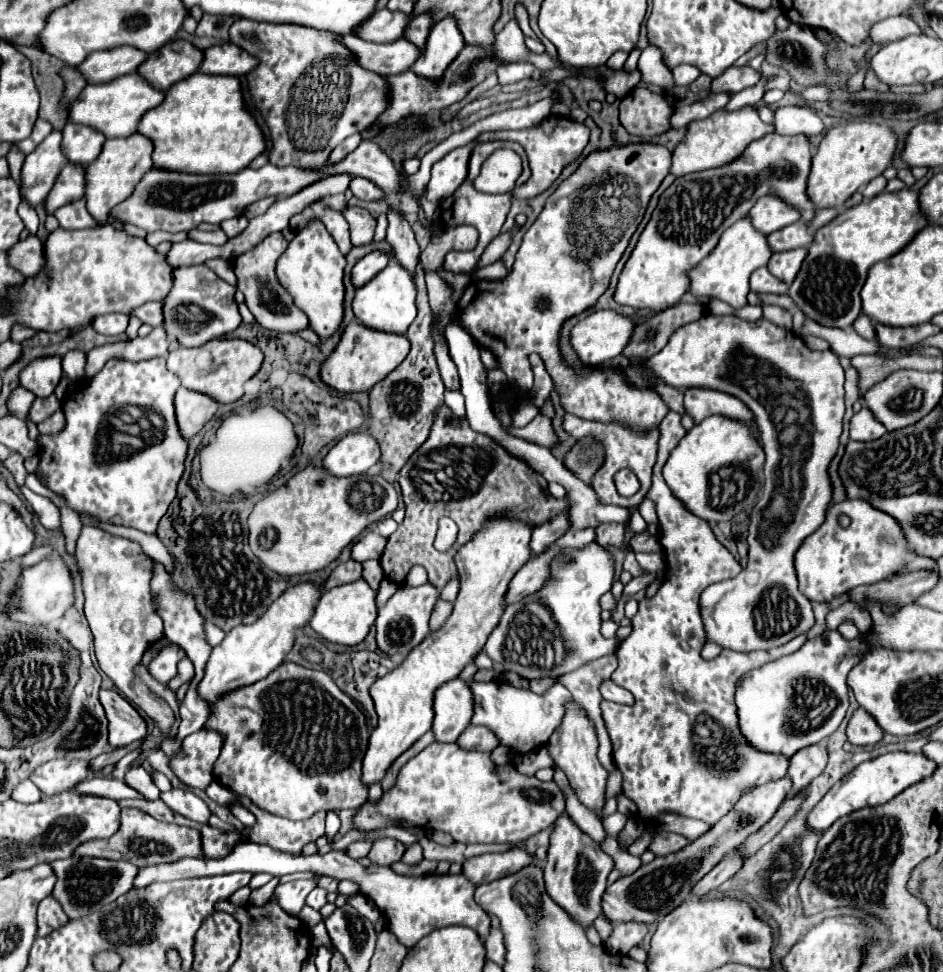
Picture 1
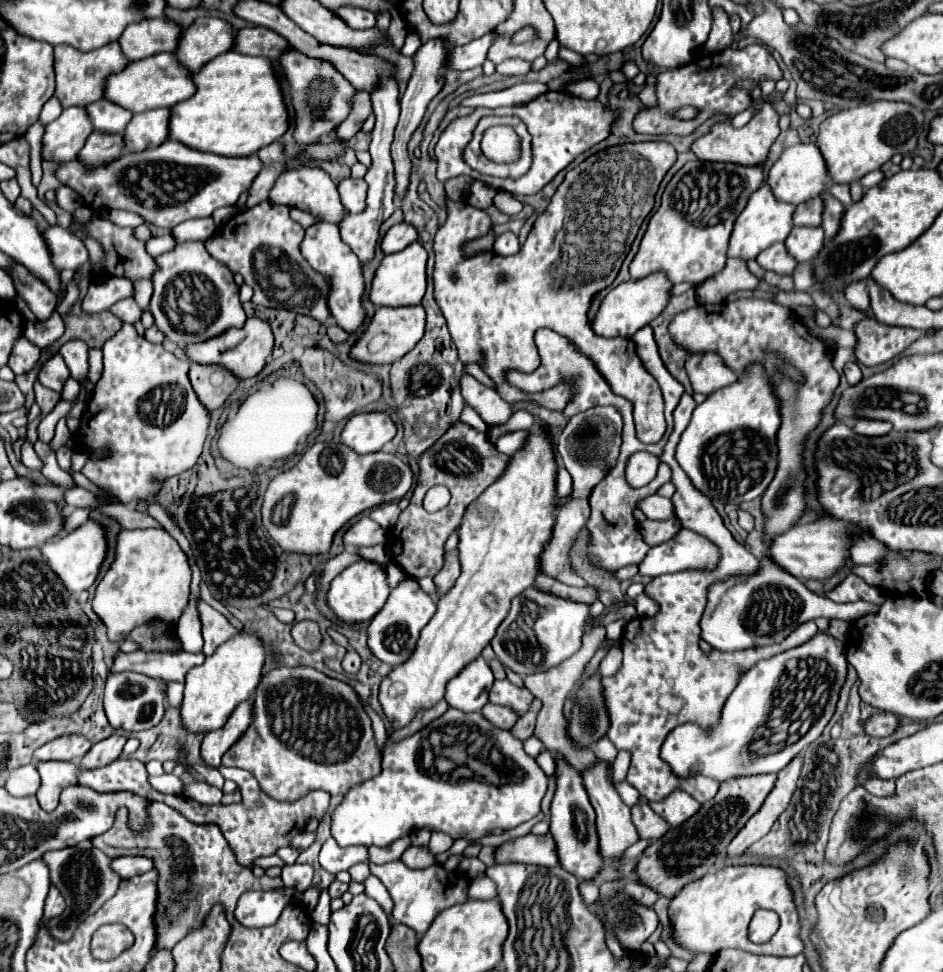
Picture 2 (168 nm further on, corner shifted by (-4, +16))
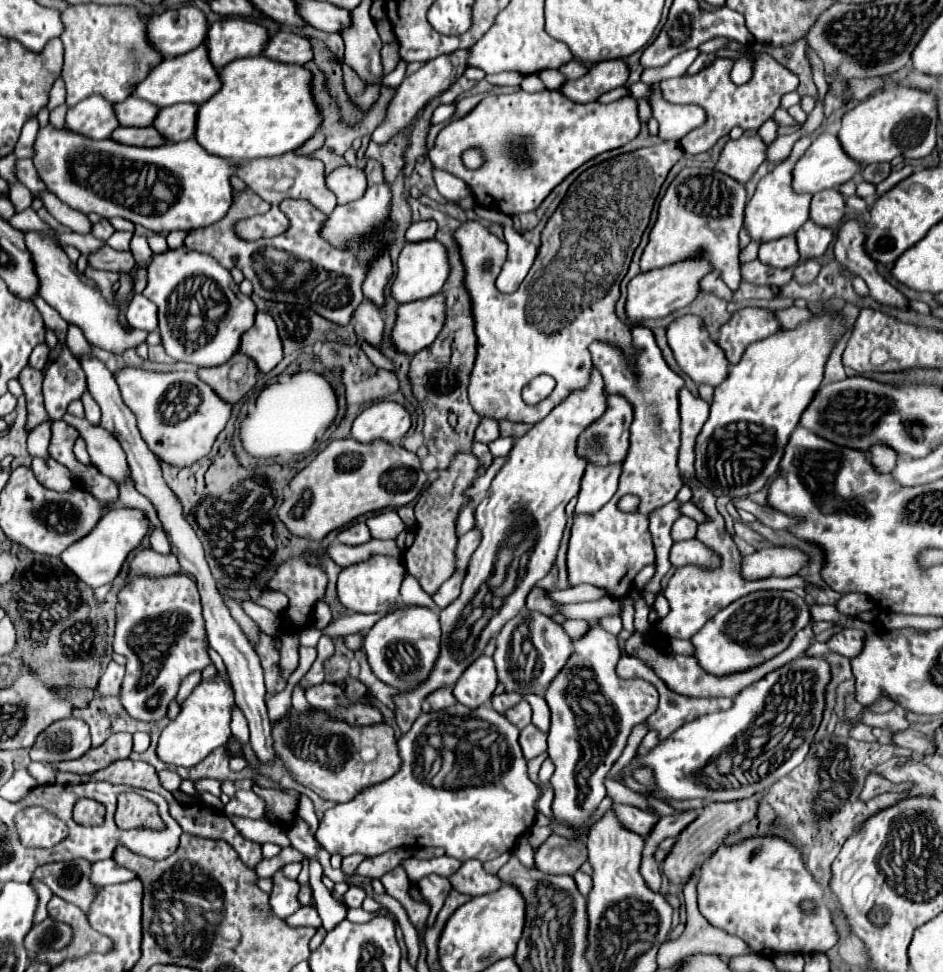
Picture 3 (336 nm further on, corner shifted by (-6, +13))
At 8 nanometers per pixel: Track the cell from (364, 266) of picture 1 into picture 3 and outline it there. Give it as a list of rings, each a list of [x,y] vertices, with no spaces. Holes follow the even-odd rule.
[[[418,221],[412,223],[406,231],[406,241],[410,243],[418,243],[418,241],[426,241],[432,239],[436,233],[436,223],[434,221]]]

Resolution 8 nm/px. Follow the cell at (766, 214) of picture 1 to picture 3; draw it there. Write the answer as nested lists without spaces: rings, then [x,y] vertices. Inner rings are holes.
[[[820,133],[812,145],[806,149],[806,153],[796,161],[794,171],[792,171],[792,187],[796,193],[820,193],[824,189],[834,189],[840,187],[842,183],[850,181],[854,173],[860,169],[856,161],[852,161],[840,147],[840,141],[836,135],[830,133]]]

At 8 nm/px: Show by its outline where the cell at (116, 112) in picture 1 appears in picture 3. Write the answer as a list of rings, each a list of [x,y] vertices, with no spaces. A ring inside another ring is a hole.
[[[200,45],[184,55],[178,57],[170,57],[170,59],[162,59],[162,63],[158,63],[144,81],[138,83],[138,87],[134,89],[134,97],[144,99],[156,107],[170,107],[176,103],[204,103],[206,99],[210,99],[216,91],[220,89],[220,79],[218,79],[218,71],[208,63],[208,55],[206,55],[206,47]]]

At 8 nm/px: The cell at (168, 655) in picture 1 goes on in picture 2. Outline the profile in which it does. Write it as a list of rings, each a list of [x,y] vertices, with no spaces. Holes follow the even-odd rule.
[[[118,652],[114,656],[114,664],[110,672],[136,670],[152,678],[184,682],[186,672],[192,666],[198,666],[202,662],[204,662],[204,654],[190,654],[190,652],[178,652],[178,654],[172,654],[172,652],[132,652],[132,654]]]

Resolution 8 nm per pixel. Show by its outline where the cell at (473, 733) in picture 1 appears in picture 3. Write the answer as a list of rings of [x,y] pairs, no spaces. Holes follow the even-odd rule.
[[[522,699],[518,705],[514,705],[512,709],[508,709],[506,713],[504,713],[504,717],[514,725],[514,727],[518,727],[518,729],[524,729],[528,723],[530,723],[530,717],[532,717],[532,709],[530,709],[530,705]]]

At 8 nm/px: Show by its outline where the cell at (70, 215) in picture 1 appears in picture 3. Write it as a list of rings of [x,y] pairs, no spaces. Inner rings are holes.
[[[19,159],[16,162],[16,176],[33,194],[47,191],[45,184],[39,178],[31,159]]]

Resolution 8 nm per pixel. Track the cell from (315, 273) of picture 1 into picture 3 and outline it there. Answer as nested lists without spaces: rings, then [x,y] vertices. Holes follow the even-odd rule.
[[[362,301],[352,317],[352,325],[354,331],[358,335],[358,339],[372,343],[374,347],[382,341],[382,331],[384,331],[384,321],[382,315],[378,311],[378,307],[370,301]]]

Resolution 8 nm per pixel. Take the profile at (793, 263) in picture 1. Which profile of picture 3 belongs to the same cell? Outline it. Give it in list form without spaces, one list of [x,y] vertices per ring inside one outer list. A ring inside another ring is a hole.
[[[806,221],[796,231],[796,241],[798,241],[798,251],[800,251],[802,261],[816,259],[816,257],[824,255],[824,251],[832,243],[832,229],[818,227],[816,223]]]

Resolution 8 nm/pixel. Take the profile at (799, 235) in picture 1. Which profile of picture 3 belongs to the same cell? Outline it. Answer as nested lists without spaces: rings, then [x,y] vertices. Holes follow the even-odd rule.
[[[828,189],[820,191],[812,197],[810,205],[810,221],[814,221],[820,227],[838,227],[838,223],[844,217],[844,197],[840,195],[838,189]]]

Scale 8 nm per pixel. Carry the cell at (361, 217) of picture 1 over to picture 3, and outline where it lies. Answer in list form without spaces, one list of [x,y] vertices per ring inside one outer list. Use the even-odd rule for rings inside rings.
[[[338,167],[326,177],[326,183],[338,197],[340,205],[352,203],[366,193],[366,175],[358,167]]]

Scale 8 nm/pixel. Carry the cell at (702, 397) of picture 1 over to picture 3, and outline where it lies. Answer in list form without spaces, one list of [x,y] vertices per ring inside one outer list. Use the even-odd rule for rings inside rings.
[[[684,315],[680,319],[676,319],[668,331],[668,343],[674,351],[674,359],[678,361],[680,369],[696,383],[704,383],[704,385],[712,385],[718,387],[726,377],[728,377],[728,359],[724,357],[724,351],[710,339],[704,323],[700,317],[696,315]]]

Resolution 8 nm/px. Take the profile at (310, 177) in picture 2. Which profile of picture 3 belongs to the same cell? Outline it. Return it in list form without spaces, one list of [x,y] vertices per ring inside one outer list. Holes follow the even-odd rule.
[[[286,153],[278,157],[262,157],[254,161],[244,161],[238,165],[236,175],[244,179],[244,183],[260,195],[264,201],[272,203],[274,207],[280,205],[284,199],[306,199],[310,201],[318,211],[330,215],[330,211],[336,207],[336,195],[326,185],[326,173],[324,163],[312,157],[302,157],[296,153]]]

